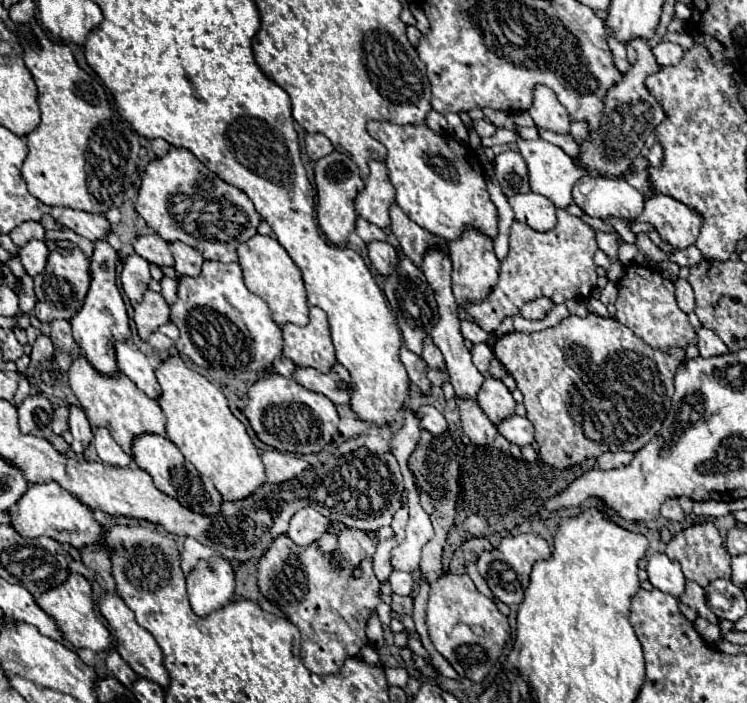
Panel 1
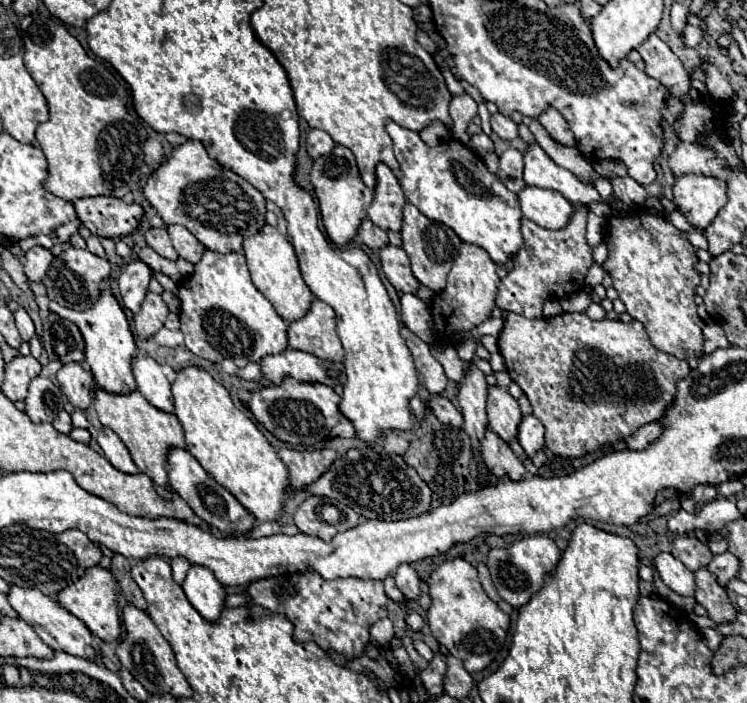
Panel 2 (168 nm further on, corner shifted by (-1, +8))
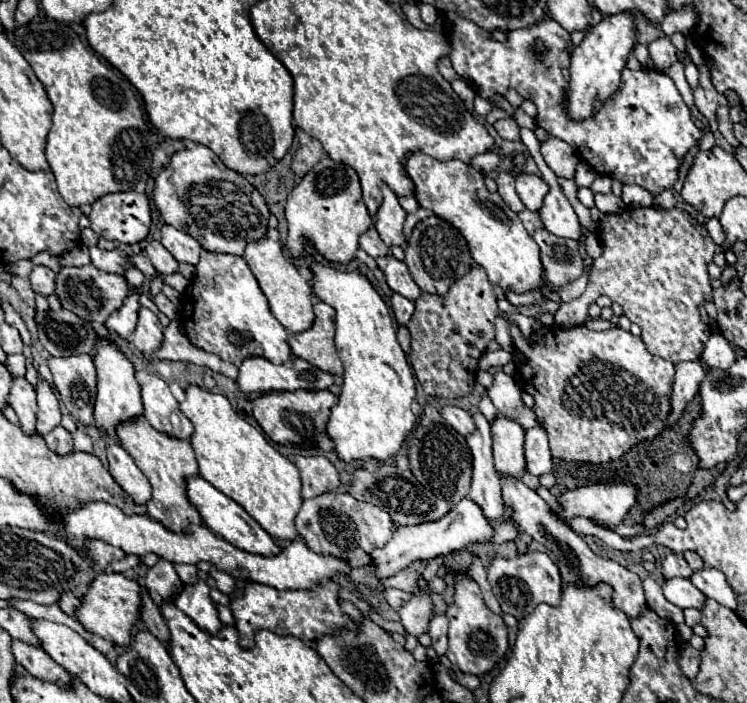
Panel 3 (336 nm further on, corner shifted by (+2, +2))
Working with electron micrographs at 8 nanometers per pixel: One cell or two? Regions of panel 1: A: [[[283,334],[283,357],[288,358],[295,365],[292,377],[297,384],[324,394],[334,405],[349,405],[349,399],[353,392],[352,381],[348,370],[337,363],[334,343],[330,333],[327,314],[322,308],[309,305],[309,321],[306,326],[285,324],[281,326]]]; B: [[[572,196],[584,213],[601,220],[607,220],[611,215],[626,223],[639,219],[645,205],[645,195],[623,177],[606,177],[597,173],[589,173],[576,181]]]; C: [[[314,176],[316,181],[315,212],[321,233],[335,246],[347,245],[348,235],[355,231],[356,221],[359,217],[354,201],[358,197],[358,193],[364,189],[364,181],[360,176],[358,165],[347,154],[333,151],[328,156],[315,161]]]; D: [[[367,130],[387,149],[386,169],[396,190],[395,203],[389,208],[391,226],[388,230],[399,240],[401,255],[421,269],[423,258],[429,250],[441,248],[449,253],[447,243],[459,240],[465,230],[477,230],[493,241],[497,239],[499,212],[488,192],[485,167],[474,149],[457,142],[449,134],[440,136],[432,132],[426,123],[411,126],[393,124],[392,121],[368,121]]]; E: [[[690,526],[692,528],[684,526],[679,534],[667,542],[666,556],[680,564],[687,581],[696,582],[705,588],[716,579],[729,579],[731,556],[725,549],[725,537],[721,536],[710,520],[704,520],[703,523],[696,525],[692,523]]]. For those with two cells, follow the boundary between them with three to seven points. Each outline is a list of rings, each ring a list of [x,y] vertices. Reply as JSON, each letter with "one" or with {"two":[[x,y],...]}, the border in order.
{"A":{"two":[[336,362],[328,371],[324,372],[315,367],[295,366]]},"B":"one","C":"one","D":{"two":[[394,203],[413,221],[447,242]]},"E":"one"}

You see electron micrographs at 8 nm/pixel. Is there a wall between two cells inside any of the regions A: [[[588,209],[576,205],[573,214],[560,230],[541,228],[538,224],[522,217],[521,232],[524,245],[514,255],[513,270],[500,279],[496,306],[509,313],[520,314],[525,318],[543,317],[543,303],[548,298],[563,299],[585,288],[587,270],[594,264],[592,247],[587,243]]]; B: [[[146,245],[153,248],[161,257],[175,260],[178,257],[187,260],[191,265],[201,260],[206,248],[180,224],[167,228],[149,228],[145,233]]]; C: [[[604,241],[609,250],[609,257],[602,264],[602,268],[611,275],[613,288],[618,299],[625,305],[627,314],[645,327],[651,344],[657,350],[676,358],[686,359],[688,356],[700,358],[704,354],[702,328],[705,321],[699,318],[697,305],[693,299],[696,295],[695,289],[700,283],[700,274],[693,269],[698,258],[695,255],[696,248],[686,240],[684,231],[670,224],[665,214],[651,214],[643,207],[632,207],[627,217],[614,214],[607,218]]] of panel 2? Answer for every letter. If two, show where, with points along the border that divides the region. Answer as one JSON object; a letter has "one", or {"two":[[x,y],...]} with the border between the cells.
{"A":"one","B":{"two":[[166,228],[172,246],[178,256]]},"C":"one"}

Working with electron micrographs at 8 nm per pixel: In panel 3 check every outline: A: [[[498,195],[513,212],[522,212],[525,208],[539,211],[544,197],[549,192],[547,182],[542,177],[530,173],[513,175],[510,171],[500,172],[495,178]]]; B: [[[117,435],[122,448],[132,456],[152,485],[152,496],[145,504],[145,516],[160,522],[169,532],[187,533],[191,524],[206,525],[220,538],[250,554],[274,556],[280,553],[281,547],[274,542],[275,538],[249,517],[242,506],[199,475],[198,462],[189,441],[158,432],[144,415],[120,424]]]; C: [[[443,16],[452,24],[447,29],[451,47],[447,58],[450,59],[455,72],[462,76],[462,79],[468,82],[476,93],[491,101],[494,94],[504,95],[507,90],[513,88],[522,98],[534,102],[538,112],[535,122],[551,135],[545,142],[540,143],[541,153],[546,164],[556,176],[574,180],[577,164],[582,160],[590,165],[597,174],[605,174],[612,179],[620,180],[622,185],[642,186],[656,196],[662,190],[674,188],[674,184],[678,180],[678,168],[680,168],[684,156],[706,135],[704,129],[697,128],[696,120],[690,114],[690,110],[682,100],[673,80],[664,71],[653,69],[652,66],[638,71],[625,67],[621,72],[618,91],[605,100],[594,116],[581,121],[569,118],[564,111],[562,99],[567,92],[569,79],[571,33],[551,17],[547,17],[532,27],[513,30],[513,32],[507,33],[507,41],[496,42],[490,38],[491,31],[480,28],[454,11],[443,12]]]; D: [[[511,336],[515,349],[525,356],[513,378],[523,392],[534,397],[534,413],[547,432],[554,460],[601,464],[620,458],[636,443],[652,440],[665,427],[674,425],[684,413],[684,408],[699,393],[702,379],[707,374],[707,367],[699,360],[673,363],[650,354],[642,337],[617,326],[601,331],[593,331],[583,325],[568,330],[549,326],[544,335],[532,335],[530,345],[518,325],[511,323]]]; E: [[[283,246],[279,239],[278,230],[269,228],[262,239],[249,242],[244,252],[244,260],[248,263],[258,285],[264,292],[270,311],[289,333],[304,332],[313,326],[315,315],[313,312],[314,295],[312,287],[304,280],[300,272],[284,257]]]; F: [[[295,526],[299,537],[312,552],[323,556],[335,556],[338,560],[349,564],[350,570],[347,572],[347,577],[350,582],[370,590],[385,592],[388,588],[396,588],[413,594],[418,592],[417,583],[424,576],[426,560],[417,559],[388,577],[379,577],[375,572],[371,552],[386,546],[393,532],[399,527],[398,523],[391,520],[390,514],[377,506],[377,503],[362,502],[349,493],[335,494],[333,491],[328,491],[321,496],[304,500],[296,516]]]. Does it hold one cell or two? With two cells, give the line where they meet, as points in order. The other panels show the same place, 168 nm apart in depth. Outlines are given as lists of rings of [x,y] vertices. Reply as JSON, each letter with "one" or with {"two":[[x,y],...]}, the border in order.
{"A":{"two":[[515,175],[515,192],[525,207]]},"B":{"two":[[199,475],[193,475],[186,482],[186,495],[199,513],[203,524]]},"C":{"two":[[551,137],[558,137],[565,141],[578,154],[580,159]]},"D":{"two":[[675,363],[674,380],[670,395],[671,408],[665,422],[666,426]]},"E":"one","F":"one"}

